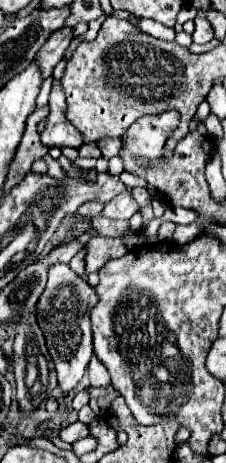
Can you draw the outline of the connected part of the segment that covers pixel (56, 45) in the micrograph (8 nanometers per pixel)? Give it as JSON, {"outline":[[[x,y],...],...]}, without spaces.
{"outline":[[[61,27],[41,47],[41,53],[37,53],[35,61],[41,63],[45,77],[49,77],[53,73],[53,67],[63,59],[65,51],[67,51],[67,47],[71,43],[71,39],[73,39],[73,29],[71,27]]]}

